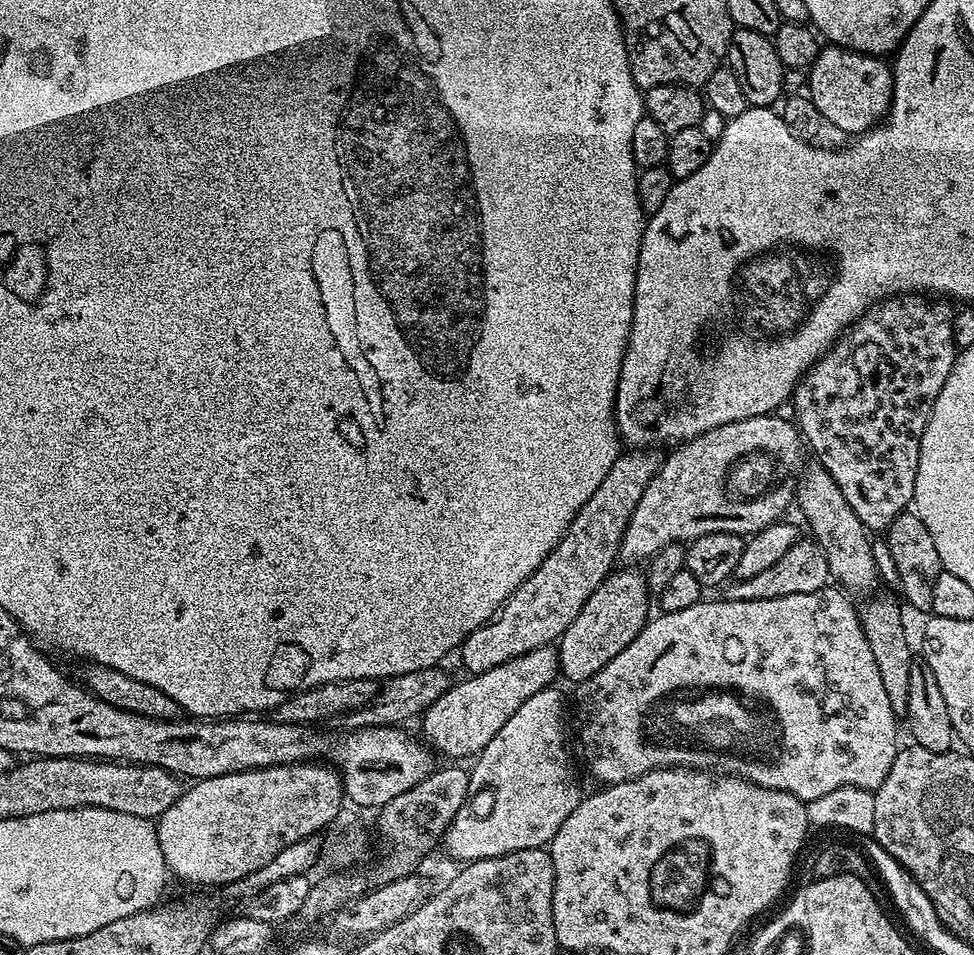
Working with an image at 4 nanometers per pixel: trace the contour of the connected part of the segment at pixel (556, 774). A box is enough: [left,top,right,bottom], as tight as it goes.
[442,686,582,862]

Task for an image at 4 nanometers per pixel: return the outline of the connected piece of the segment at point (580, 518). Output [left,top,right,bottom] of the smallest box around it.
[458,451,662,673]

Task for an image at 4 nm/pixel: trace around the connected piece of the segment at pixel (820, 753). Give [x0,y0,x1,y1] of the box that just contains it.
[580,590,898,802]

